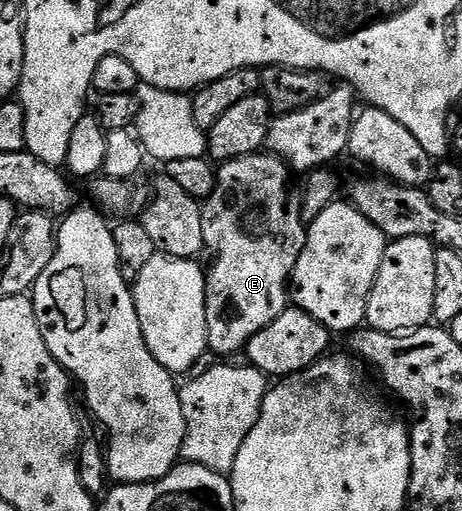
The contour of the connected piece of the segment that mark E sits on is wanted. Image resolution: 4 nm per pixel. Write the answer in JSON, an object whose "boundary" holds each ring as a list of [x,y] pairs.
{"boundary":[[[272,153],[244,155],[217,167],[217,184],[211,197],[204,200],[203,241],[209,255],[205,277],[205,308],[207,309],[207,341],[209,351],[217,355],[244,352],[251,337],[259,329],[267,329],[291,303],[290,283],[299,253],[303,253],[306,220],[301,218],[301,200],[289,188],[291,168]]]}

